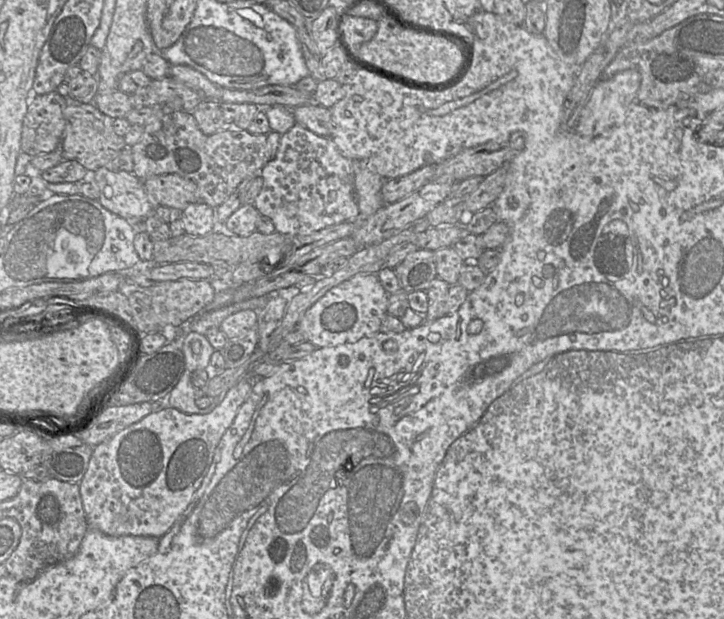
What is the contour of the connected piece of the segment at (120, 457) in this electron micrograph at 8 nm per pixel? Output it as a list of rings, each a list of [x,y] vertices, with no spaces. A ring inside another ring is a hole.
[[[241,379],[216,408],[204,415],[186,414],[172,407],[157,409],[95,446],[87,471],[79,483],[89,527],[109,536],[150,536],[159,539],[167,533],[190,504],[209,470],[217,445],[252,389],[249,380]]]

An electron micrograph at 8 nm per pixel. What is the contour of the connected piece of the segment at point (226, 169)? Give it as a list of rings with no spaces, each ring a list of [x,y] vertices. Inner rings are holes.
[[[164,112],[144,126],[140,140],[130,147],[133,174],[145,180],[162,174],[178,174],[197,185],[199,202],[213,208],[221,205],[248,177],[259,175],[271,160],[267,135],[251,134],[247,130],[226,130],[205,135],[192,112]]]

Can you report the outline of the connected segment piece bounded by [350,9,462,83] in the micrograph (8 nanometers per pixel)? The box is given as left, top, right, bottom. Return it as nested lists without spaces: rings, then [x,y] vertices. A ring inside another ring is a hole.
[[[384,9],[377,21],[377,32],[368,42],[363,43],[357,52],[350,52],[359,61],[396,73],[418,82],[438,83],[448,79],[460,66],[462,52],[453,42],[437,36],[408,30],[399,25]]]

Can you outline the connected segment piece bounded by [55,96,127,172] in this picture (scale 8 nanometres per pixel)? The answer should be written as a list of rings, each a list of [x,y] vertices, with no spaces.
[[[66,96],[63,109],[65,129],[59,147],[63,160],[75,160],[89,172],[100,167],[109,167],[109,163],[124,149],[124,138],[113,129],[114,119],[103,114],[93,103],[81,103]]]

